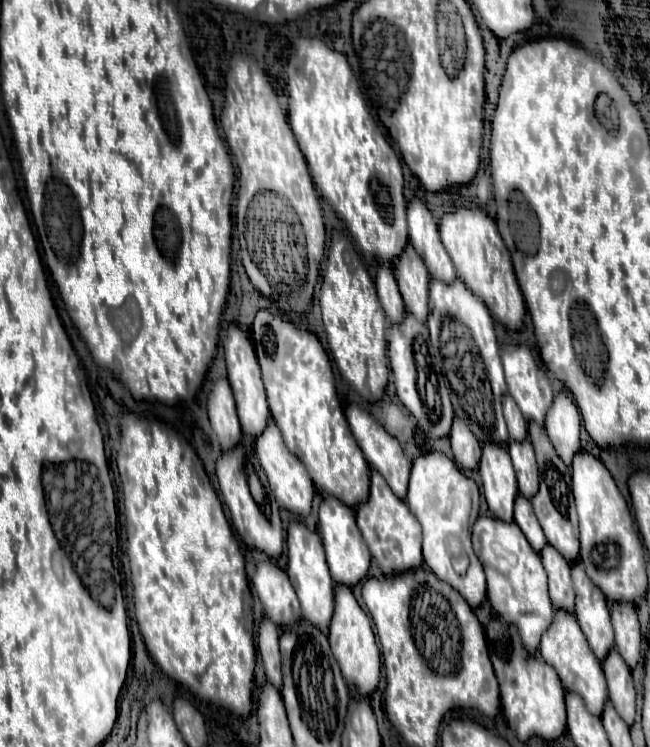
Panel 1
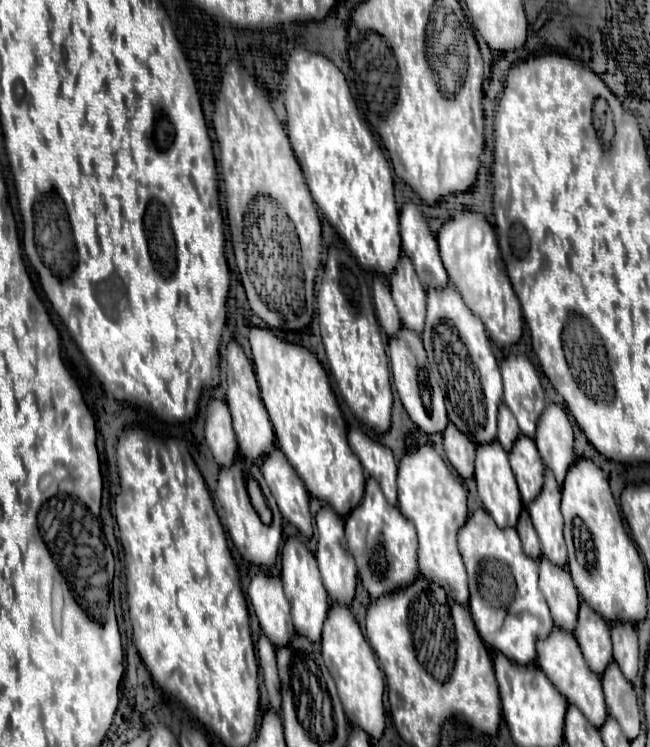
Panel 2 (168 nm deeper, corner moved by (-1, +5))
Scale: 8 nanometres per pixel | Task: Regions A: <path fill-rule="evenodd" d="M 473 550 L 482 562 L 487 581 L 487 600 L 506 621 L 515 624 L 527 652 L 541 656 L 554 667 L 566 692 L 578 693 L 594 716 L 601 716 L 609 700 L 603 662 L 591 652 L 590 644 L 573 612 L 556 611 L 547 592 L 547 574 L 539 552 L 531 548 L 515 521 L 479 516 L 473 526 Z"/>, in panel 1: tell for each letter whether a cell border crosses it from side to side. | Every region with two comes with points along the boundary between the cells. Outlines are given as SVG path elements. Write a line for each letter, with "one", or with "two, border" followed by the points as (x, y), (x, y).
A: two, border (555, 610), (551, 622), (540, 635), (537, 653)

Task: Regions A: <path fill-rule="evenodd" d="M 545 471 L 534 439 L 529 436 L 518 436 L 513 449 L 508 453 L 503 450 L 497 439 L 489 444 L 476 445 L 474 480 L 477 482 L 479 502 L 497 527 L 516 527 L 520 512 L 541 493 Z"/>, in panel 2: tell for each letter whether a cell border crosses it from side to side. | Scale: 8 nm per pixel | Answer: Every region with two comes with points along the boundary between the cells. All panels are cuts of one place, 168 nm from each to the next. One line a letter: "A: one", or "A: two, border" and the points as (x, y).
A: two, border (508, 453), (507, 458), (510, 469), (524, 507)

